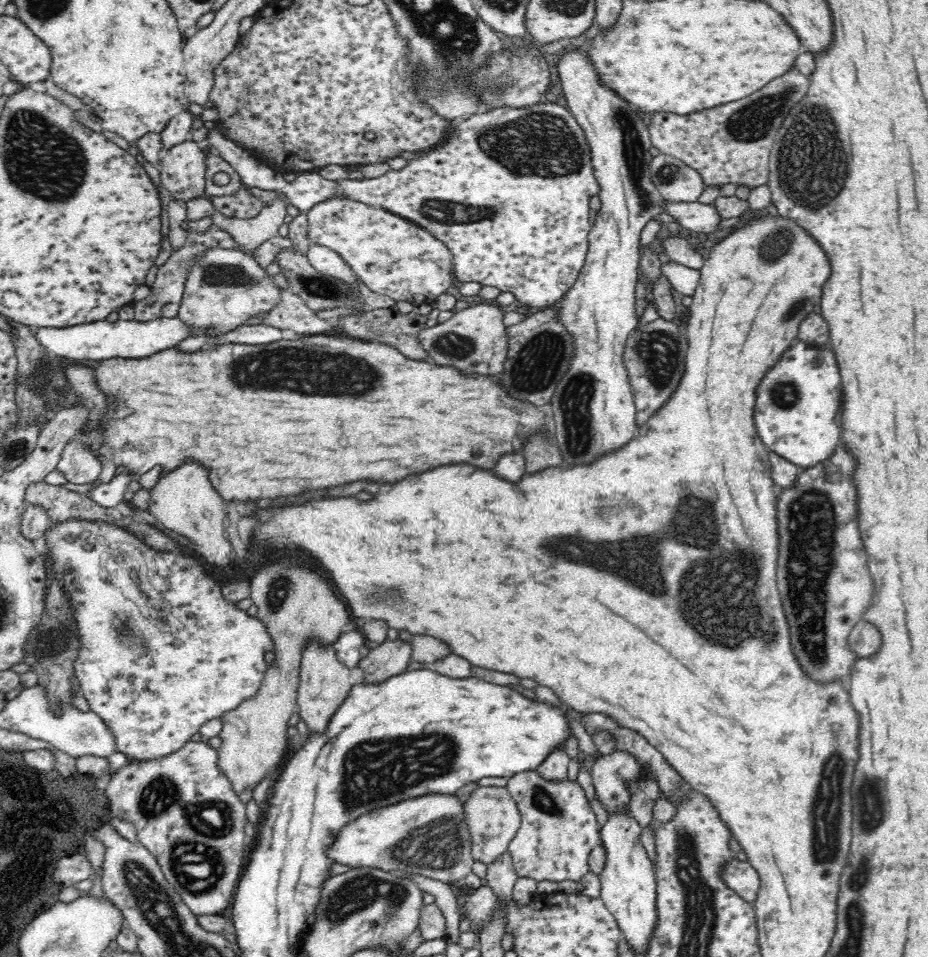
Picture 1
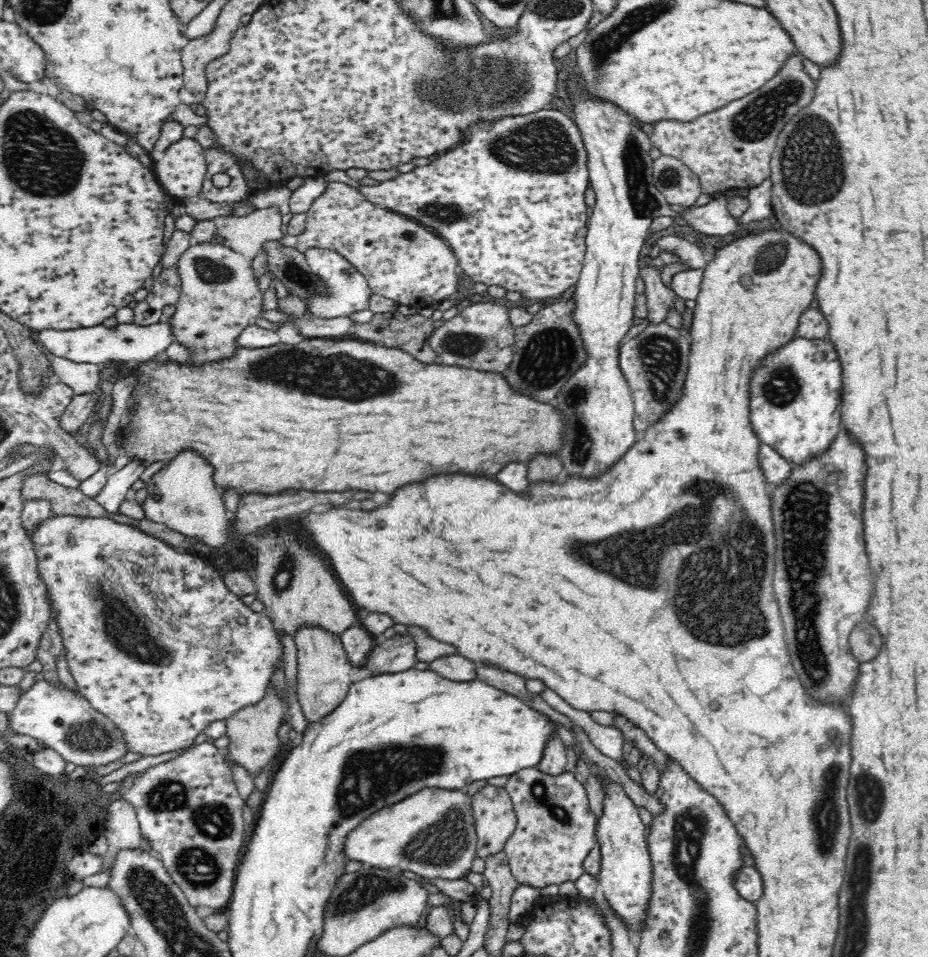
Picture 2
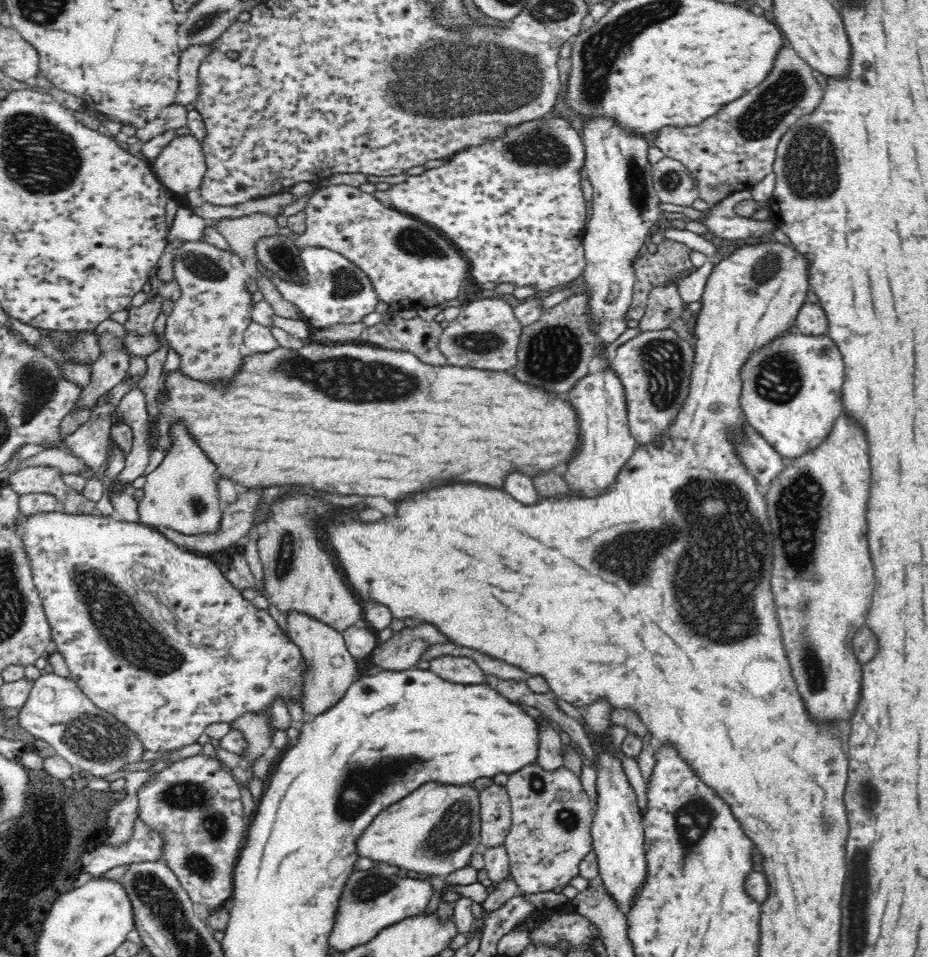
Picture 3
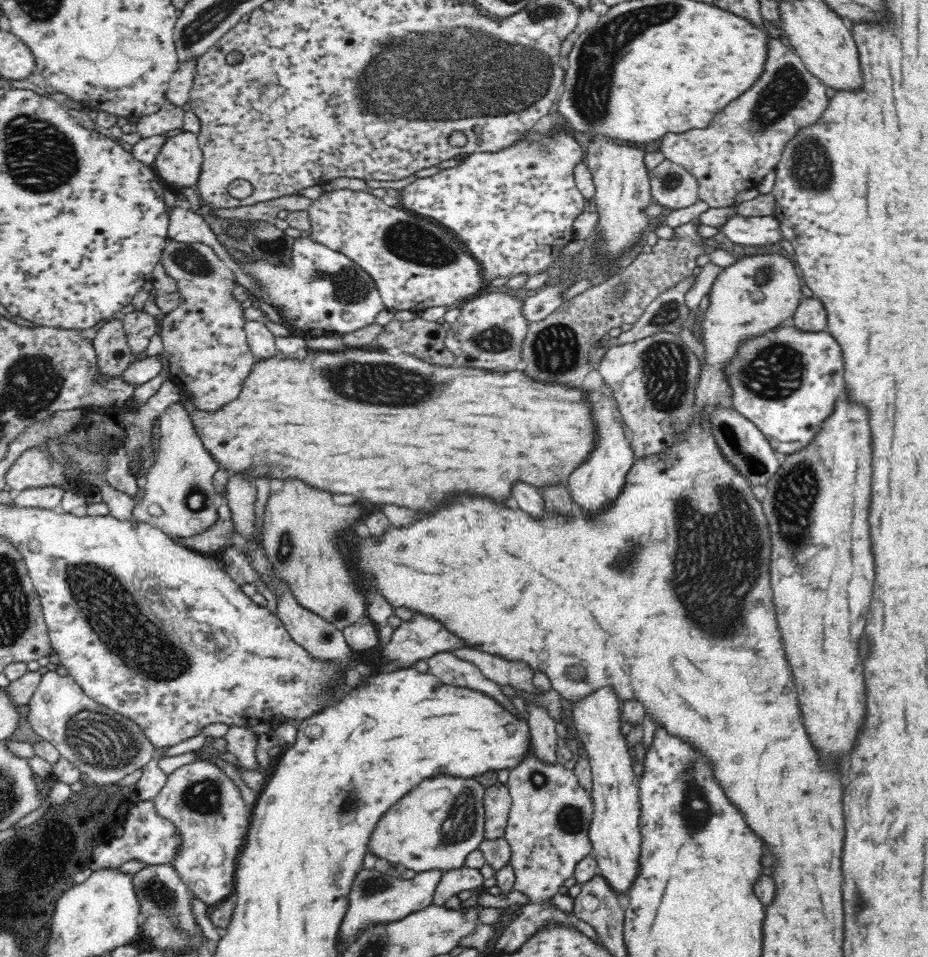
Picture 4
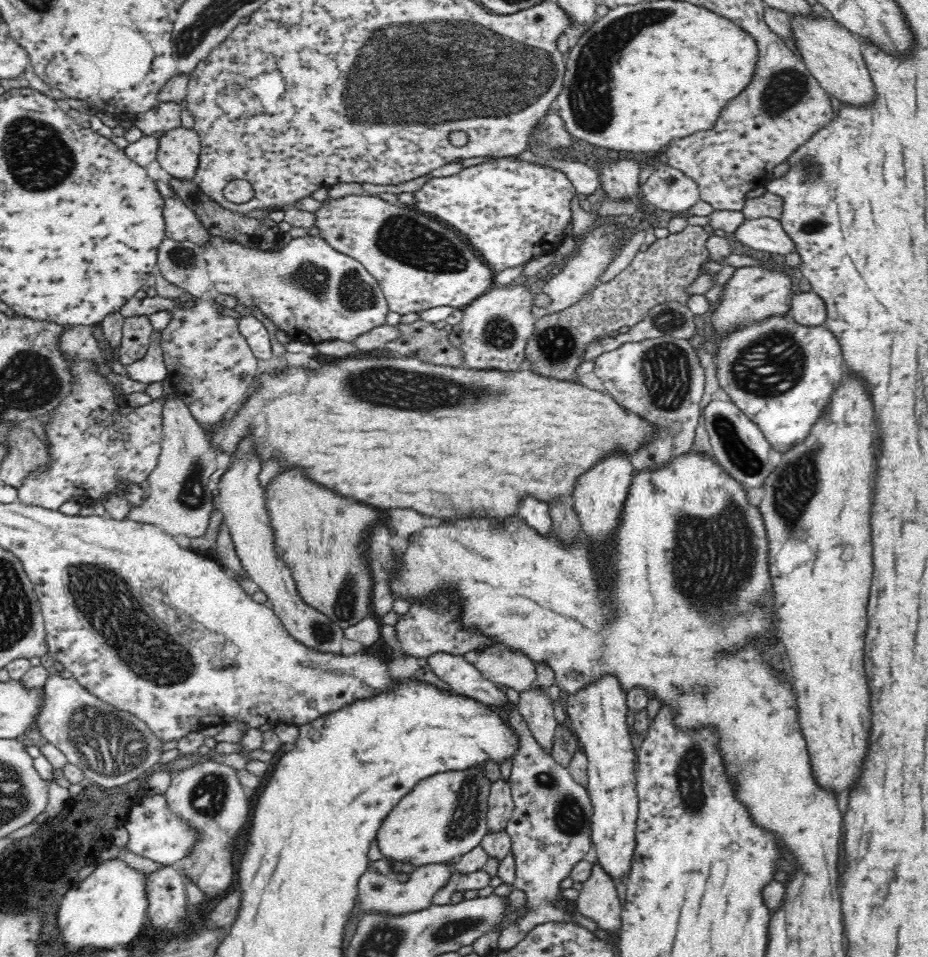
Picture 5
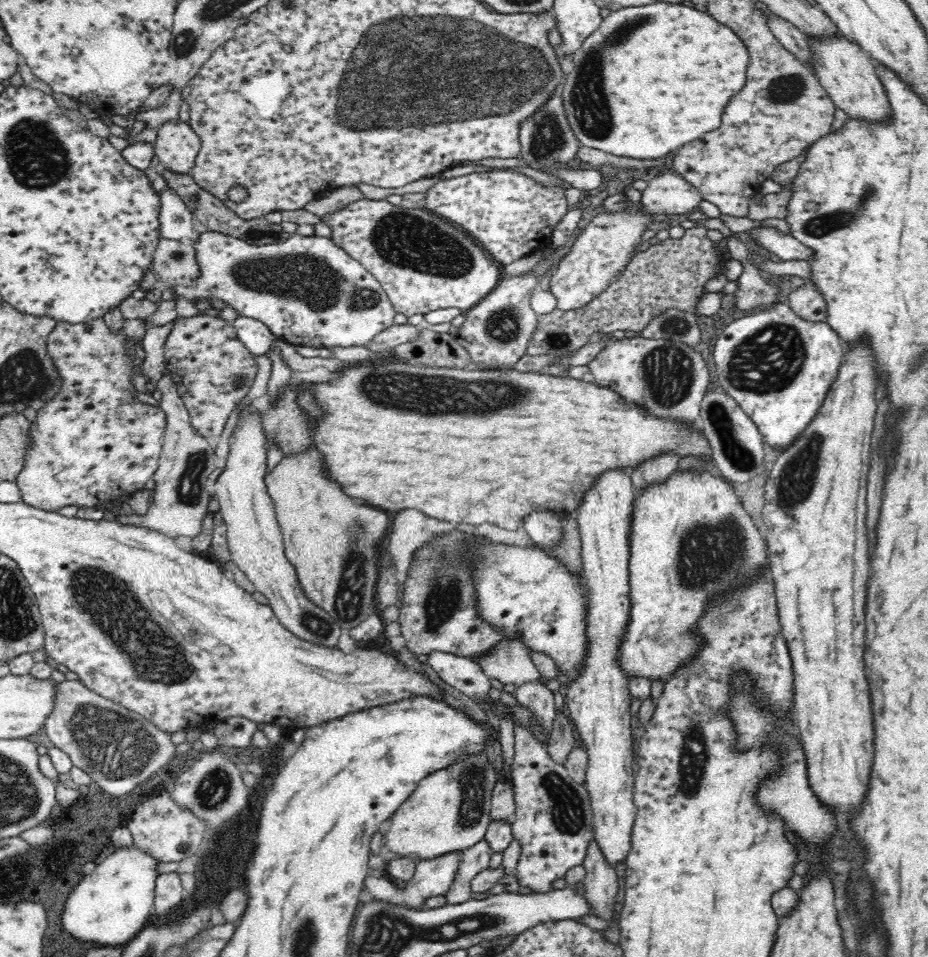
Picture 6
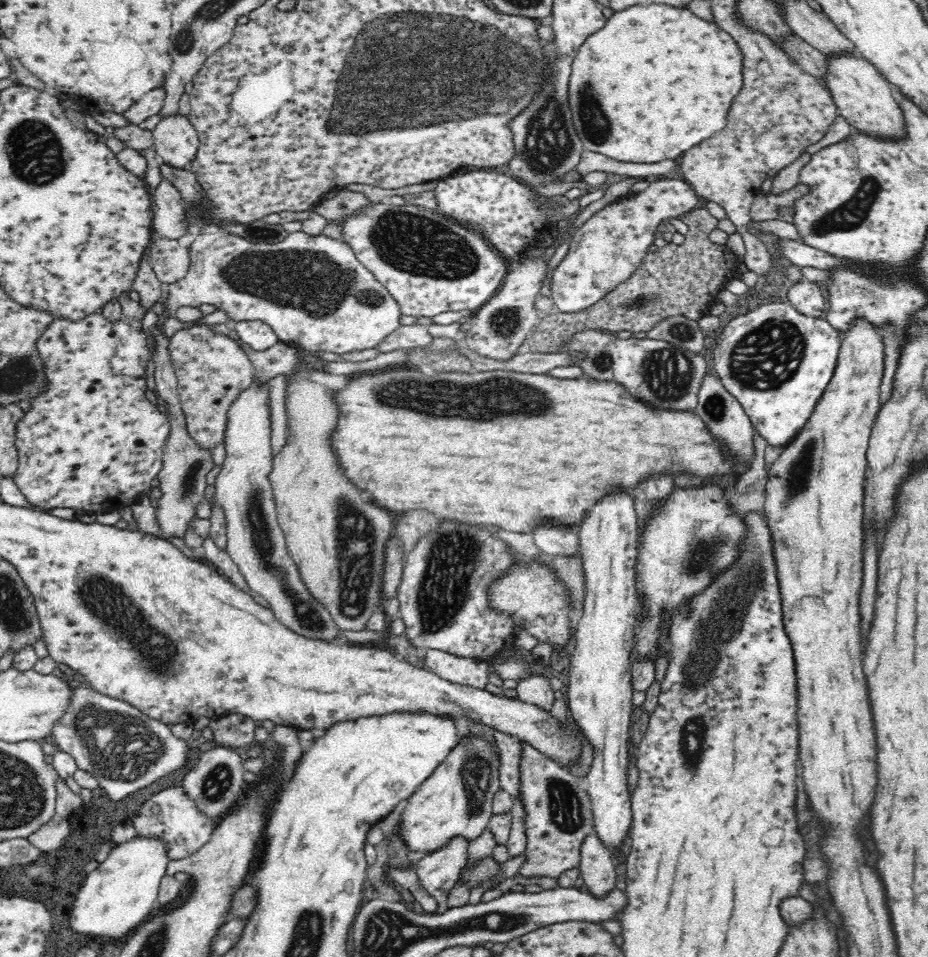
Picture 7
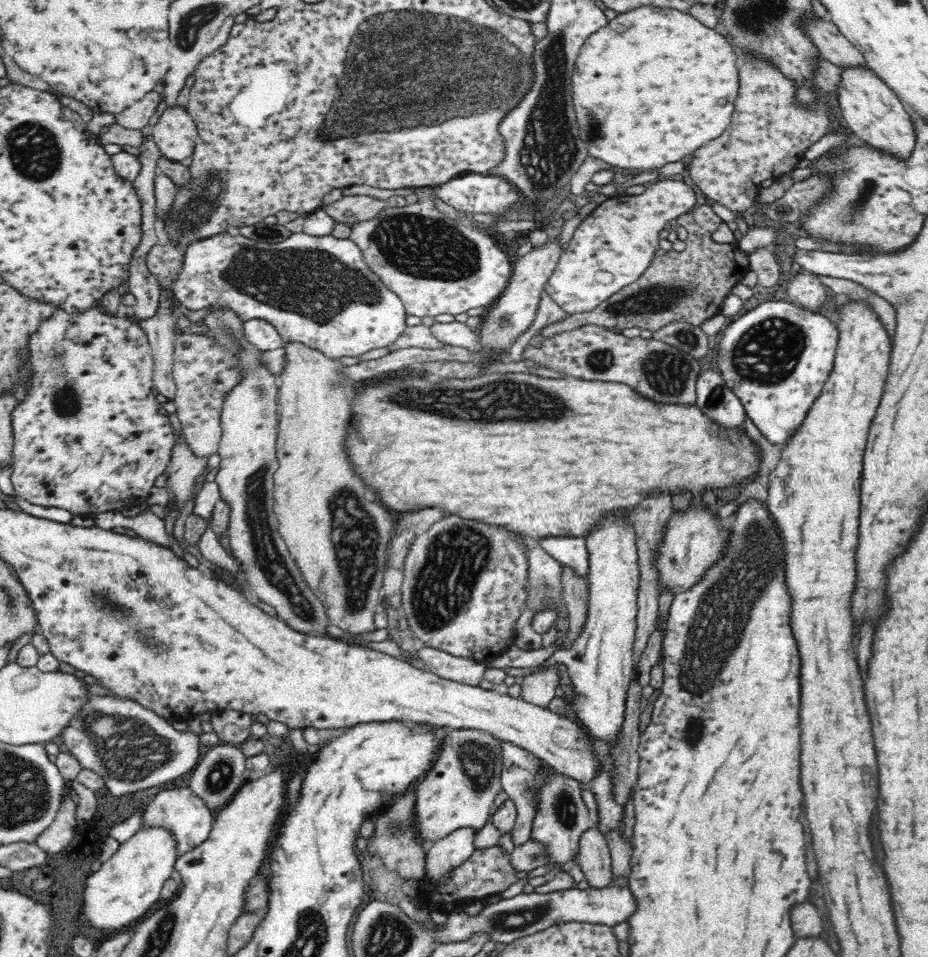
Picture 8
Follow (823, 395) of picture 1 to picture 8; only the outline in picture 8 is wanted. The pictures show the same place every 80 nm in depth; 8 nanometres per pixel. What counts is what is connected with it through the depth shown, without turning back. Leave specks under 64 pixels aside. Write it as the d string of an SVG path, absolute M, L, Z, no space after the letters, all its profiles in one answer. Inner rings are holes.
M767 301L724 326L720 337L715 361L725 385L741 400L747 418L752 420L768 441L772 444L786 443L802 426L814 401L829 380L838 348L837 325L826 316L794 303Z

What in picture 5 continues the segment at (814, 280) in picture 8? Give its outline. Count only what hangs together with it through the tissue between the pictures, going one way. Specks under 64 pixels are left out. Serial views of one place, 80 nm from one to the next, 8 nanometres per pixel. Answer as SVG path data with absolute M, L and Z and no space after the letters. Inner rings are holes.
M814 291L800 292L791 298L790 314L796 323L815 327L825 324L827 310L824 301Z

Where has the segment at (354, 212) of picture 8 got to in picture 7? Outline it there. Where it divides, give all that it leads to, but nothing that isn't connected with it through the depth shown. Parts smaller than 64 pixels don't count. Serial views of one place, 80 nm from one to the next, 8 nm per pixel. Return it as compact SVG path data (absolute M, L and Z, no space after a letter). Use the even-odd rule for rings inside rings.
M344 187L336 190L334 198L324 198L318 204L314 204L310 210L329 221L335 222L338 218L354 214L356 210L360 210L366 204L371 204L371 201L368 200L365 194Z

